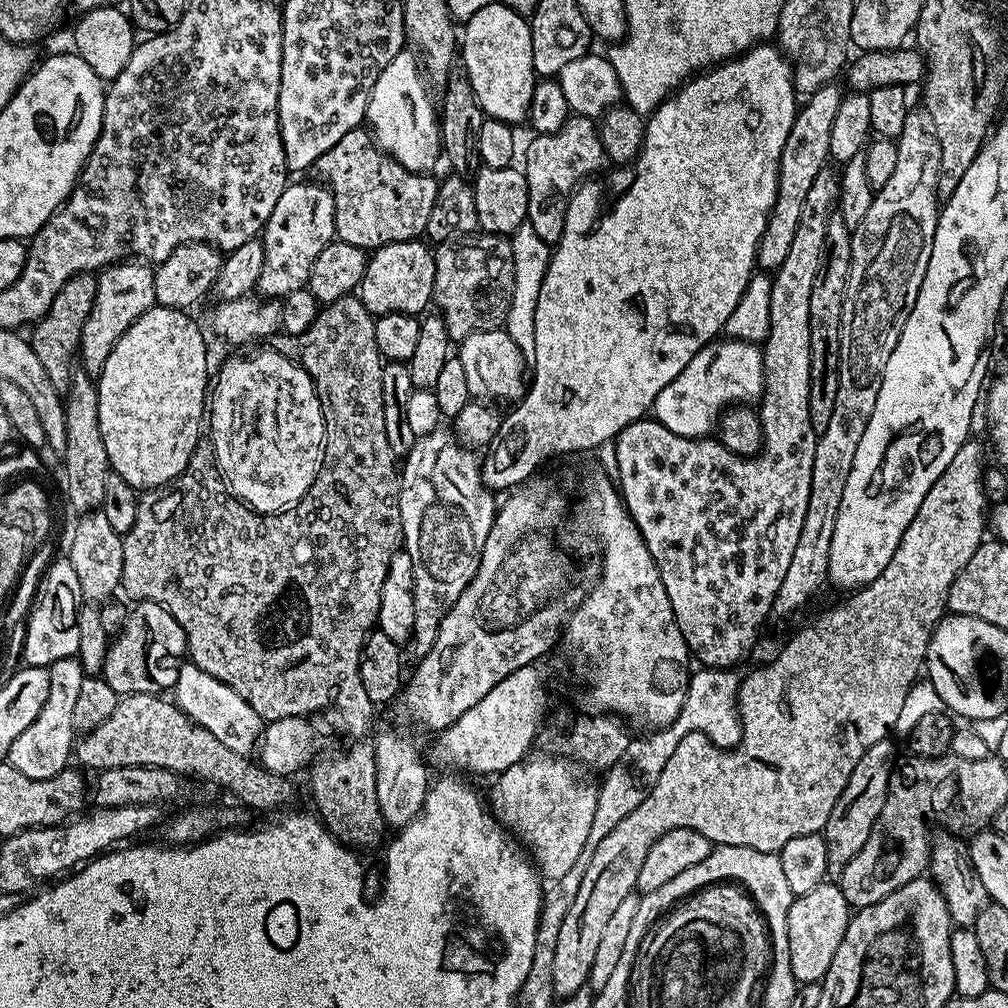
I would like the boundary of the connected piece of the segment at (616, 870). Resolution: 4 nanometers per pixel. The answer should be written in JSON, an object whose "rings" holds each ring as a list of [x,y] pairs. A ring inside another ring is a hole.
{"rings":[[[969,438],[958,454],[950,458],[950,466],[938,474],[938,482],[926,490],[926,498],[922,498],[914,522],[906,526],[906,534],[902,534],[902,542],[898,542],[898,550],[894,550],[894,558],[890,558],[886,570],[882,570],[874,582],[853,591],[845,604],[822,613],[813,624],[794,633],[772,664],[764,664],[741,679],[736,699],[742,726],[739,746],[731,750],[718,748],[704,732],[691,732],[678,742],[674,754],[670,754],[666,766],[662,766],[658,782],[654,782],[646,798],[602,838],[582,877],[574,906],[570,906],[562,921],[562,930],[558,930],[558,947],[554,949],[554,997],[569,996],[588,984],[590,966],[594,966],[604,927],[616,907],[636,892],[638,870],[642,870],[650,846],[654,846],[662,834],[685,828],[702,834],[716,846],[746,846],[778,854],[790,838],[823,833],[830,810],[834,810],[834,802],[842,798],[842,790],[846,790],[846,782],[850,782],[858,758],[862,758],[874,742],[889,739],[888,731],[899,722],[908,704],[912,683],[919,676],[921,679],[930,638],[946,615],[950,582],[958,578],[962,566],[970,562],[974,550],[978,550],[985,539],[985,471],[984,448],[976,438]]]}

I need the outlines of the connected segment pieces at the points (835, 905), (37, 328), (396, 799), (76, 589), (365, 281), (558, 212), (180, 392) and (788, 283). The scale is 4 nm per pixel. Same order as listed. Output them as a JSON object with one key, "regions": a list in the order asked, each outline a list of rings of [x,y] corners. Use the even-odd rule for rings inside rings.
{"regions":[[[[839,883],[819,884],[810,890],[810,894],[793,899],[786,918],[786,930],[790,938],[790,970],[794,970],[797,985],[823,981],[826,970],[830,970],[830,962],[834,962],[834,954],[838,954],[838,946],[842,946],[849,919],[850,906]]],[[[75,272],[70,282],[66,282],[62,290],[58,290],[58,294],[54,294],[50,310],[46,310],[44,317],[31,325],[30,343],[34,354],[38,354],[38,362],[42,362],[54,390],[61,394],[67,393],[68,387],[72,385],[72,373],[80,350],[82,326],[86,326],[86,318],[90,318],[90,306],[94,306],[95,293],[96,276],[91,272]]],[[[380,732],[374,736],[376,745],[376,781],[378,782],[378,806],[389,829],[405,828],[424,809],[430,787],[428,768],[420,757],[420,748],[412,736],[404,732]]],[[[67,558],[56,560],[48,568],[40,593],[36,596],[36,609],[24,628],[24,650],[22,660],[34,668],[47,668],[62,658],[76,656],[79,650],[79,622],[77,616],[82,605],[78,574]]],[[[423,239],[390,242],[369,255],[366,274],[362,274],[358,289],[359,298],[368,312],[375,317],[391,312],[404,312],[407,316],[419,317],[425,311],[423,308],[433,303],[436,253],[427,246]]],[[[569,115],[568,120],[554,134],[533,135],[528,149],[523,149],[522,171],[528,191],[528,218],[526,223],[534,226],[538,238],[549,246],[560,241],[562,226],[566,218],[568,203],[572,193],[581,183],[595,177],[605,167],[606,157],[600,141],[597,121],[590,116]],[[601,167],[601,168],[600,168]],[[600,168],[600,169],[599,169]],[[597,171],[597,172],[596,172]]],[[[157,306],[146,310],[146,314],[142,314],[142,318],[138,318],[138,322],[134,322],[134,326],[130,326],[130,330],[126,330],[126,334],[122,334],[122,338],[118,338],[114,350],[110,350],[110,358],[106,358],[106,366],[102,366],[100,375],[95,381],[98,394],[98,426],[102,426],[102,442],[106,442],[106,454],[111,471],[122,474],[122,478],[126,478],[126,482],[130,482],[130,486],[134,486],[138,490],[160,488],[163,484],[169,484],[171,480],[182,475],[184,467],[190,462],[190,454],[194,454],[196,443],[202,439],[200,423],[203,425],[206,420],[204,391],[207,388],[209,391],[210,388],[210,382],[208,386],[208,348],[204,345],[203,330],[188,316],[191,315],[179,308]]],[[[825,166],[814,174],[814,183],[806,193],[806,202],[802,205],[802,215],[798,218],[798,230],[786,254],[786,262],[776,269],[772,276],[772,289],[770,290],[770,330],[762,342],[764,354],[764,395],[758,401],[760,425],[764,435],[764,447],[754,456],[739,456],[726,446],[720,444],[716,438],[701,438],[699,436],[683,436],[674,434],[674,430],[666,430],[654,418],[636,420],[626,430],[616,435],[616,472],[615,479],[624,504],[628,508],[636,528],[642,534],[644,545],[650,550],[654,562],[658,566],[658,574],[662,578],[662,586],[666,586],[666,594],[670,598],[670,606],[676,615],[678,626],[688,644],[688,651],[706,668],[735,669],[736,663],[756,644],[756,635],[764,624],[764,619],[772,616],[772,603],[778,594],[778,586],[782,586],[782,578],[786,578],[786,570],[790,567],[790,558],[794,558],[794,550],[798,546],[798,538],[802,534],[802,522],[806,519],[806,505],[810,503],[810,478],[814,474],[814,454],[818,434],[814,426],[810,426],[810,290],[814,287],[814,277],[818,274],[818,266],[822,262],[822,245],[826,239],[826,222],[834,214],[840,199],[840,174],[835,167]]]]}

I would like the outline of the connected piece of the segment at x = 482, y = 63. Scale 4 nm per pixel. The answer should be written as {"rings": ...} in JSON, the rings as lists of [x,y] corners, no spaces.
{"rings":[[[498,2],[482,6],[463,25],[462,63],[485,117],[513,126],[528,120],[538,77],[534,70],[532,26],[525,17]]]}

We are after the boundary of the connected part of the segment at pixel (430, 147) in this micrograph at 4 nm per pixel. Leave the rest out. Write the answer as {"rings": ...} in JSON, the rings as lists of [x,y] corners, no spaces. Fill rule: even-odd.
{"rings":[[[405,50],[393,58],[382,74],[378,74],[378,82],[374,82],[368,103],[366,120],[380,149],[411,172],[431,173],[432,167],[442,160],[438,108],[432,105],[427,87],[417,53]]]}

